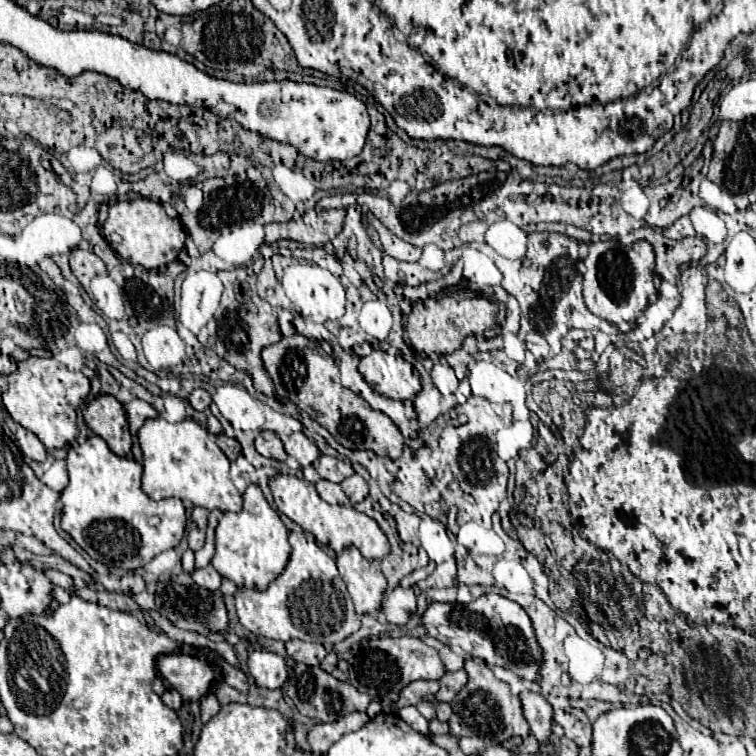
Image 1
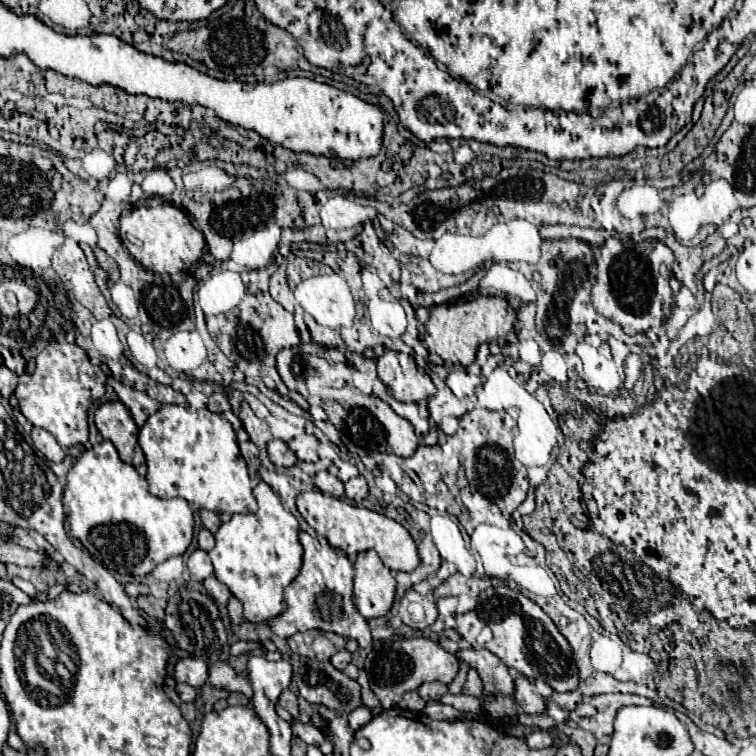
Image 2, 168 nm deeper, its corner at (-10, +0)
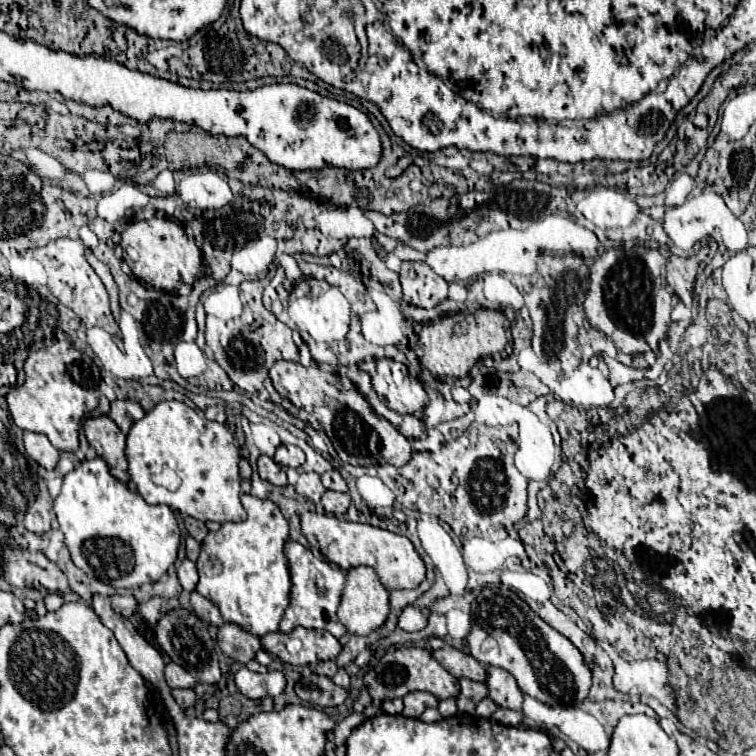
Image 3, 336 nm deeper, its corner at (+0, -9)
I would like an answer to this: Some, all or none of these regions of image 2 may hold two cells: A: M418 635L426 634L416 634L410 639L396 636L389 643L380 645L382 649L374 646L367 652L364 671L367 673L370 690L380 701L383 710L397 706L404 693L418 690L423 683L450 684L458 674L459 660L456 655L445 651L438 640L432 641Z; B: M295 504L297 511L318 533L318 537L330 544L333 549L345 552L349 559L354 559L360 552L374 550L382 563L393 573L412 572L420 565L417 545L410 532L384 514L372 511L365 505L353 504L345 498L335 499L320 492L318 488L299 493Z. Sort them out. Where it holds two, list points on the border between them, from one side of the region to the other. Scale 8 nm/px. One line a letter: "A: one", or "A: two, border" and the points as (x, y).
A: one
B: one

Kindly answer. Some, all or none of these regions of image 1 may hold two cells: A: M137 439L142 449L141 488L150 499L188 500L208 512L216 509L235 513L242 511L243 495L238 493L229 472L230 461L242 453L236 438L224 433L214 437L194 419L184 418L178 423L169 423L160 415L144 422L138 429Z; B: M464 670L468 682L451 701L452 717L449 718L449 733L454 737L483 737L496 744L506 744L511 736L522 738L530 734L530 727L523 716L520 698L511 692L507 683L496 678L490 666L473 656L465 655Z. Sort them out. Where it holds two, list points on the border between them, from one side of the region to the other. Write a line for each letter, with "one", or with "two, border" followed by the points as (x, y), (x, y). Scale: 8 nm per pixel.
A: two, border (214, 437), (217, 446), (230, 460)
B: one

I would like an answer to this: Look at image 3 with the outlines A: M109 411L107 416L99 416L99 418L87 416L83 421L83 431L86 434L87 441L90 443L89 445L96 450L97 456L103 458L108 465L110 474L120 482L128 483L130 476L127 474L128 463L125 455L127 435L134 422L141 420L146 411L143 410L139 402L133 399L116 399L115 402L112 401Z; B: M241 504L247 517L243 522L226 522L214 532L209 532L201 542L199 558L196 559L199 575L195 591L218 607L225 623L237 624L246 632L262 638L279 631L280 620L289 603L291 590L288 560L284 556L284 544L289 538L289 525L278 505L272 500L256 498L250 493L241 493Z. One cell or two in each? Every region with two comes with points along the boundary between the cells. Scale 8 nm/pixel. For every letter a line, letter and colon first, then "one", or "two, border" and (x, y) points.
A: two, border (108, 415), (116, 425), (126, 435)
B: one

